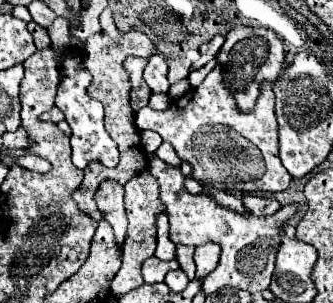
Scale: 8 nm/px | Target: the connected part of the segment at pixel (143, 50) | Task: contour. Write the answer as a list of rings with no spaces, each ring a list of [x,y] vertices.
[[[131,30],[127,34],[121,34],[119,40],[111,40],[109,36],[105,34],[95,34],[93,38],[89,38],[85,42],[85,68],[91,72],[93,80],[91,80],[91,86],[87,88],[87,94],[95,100],[99,100],[105,108],[105,130],[107,134],[117,142],[119,146],[119,152],[121,152],[121,162],[119,166],[115,168],[105,168],[101,164],[89,164],[85,168],[85,178],[79,186],[79,190],[73,192],[73,200],[77,202],[79,210],[83,210],[85,214],[89,214],[95,222],[99,222],[103,216],[99,212],[99,208],[95,206],[95,200],[93,200],[93,194],[97,190],[97,186],[105,180],[105,178],[115,178],[117,182],[121,184],[127,184],[129,178],[137,176],[143,166],[145,166],[145,152],[141,148],[141,138],[139,134],[135,132],[135,126],[133,126],[133,112],[131,112],[131,106],[129,106],[129,78],[127,78],[127,72],[123,68],[123,58],[129,56],[129,54],[135,54],[135,56],[153,56],[157,50],[153,48],[153,42],[147,38],[147,34],[143,32],[137,32],[137,30]]]

